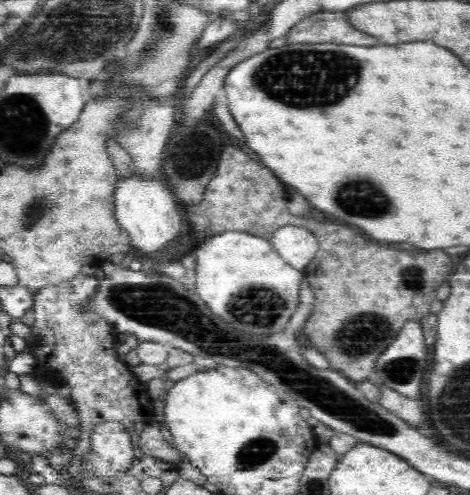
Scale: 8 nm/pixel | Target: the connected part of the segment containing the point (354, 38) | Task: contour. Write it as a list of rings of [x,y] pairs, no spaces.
[[[316,9],[300,17],[295,25],[284,35],[288,44],[336,40],[344,44],[372,46],[380,42],[376,36],[352,25],[348,9]]]

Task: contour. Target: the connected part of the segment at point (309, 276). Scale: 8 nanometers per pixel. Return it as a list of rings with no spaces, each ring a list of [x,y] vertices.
[[[328,220],[320,222],[326,222],[326,238],[322,234],[315,257],[301,268],[305,283],[315,294],[312,314],[302,328],[310,346],[327,358],[329,369],[348,381],[364,381],[375,373],[378,358],[392,344],[404,323],[408,322],[408,319],[418,319],[428,314],[430,304],[437,299],[437,288],[440,288],[442,283],[448,280],[450,272],[453,272],[452,260],[444,250],[396,250],[368,242],[364,240],[364,236],[344,224],[334,224]]]

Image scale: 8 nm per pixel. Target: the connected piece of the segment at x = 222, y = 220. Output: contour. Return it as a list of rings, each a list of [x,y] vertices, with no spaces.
[[[228,144],[222,147],[216,175],[204,191],[201,206],[195,210],[186,209],[186,218],[197,243],[222,230],[246,230],[270,240],[280,225],[290,222],[286,205],[290,196],[287,184],[247,148]]]

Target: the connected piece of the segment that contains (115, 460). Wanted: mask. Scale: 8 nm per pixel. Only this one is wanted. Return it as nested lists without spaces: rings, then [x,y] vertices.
[[[118,423],[102,424],[93,439],[94,453],[86,458],[86,473],[94,471],[98,475],[111,475],[130,464],[133,447],[130,436]]]

